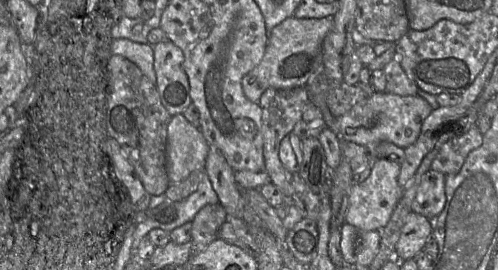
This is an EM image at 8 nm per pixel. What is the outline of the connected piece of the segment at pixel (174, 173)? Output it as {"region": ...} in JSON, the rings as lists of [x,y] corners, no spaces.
{"region":[[[183,114],[173,115],[166,144],[166,172],[170,184],[179,183],[192,172],[204,169],[209,147],[200,128],[191,125]]]}

